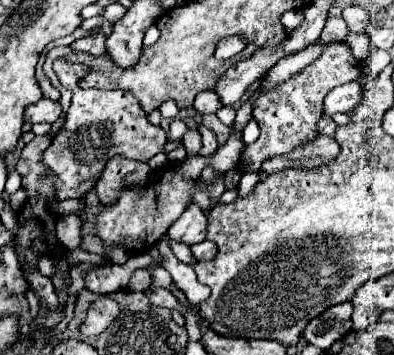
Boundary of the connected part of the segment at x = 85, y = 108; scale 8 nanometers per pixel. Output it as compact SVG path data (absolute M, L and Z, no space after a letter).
M72 88L72 104L66 124L54 136L52 144L42 154L42 164L56 174L56 200L84 198L90 188L84 182L98 180L106 160L112 156L128 156L130 160L148 162L166 146L162 126L152 126L132 92L124 90L82 90Z

